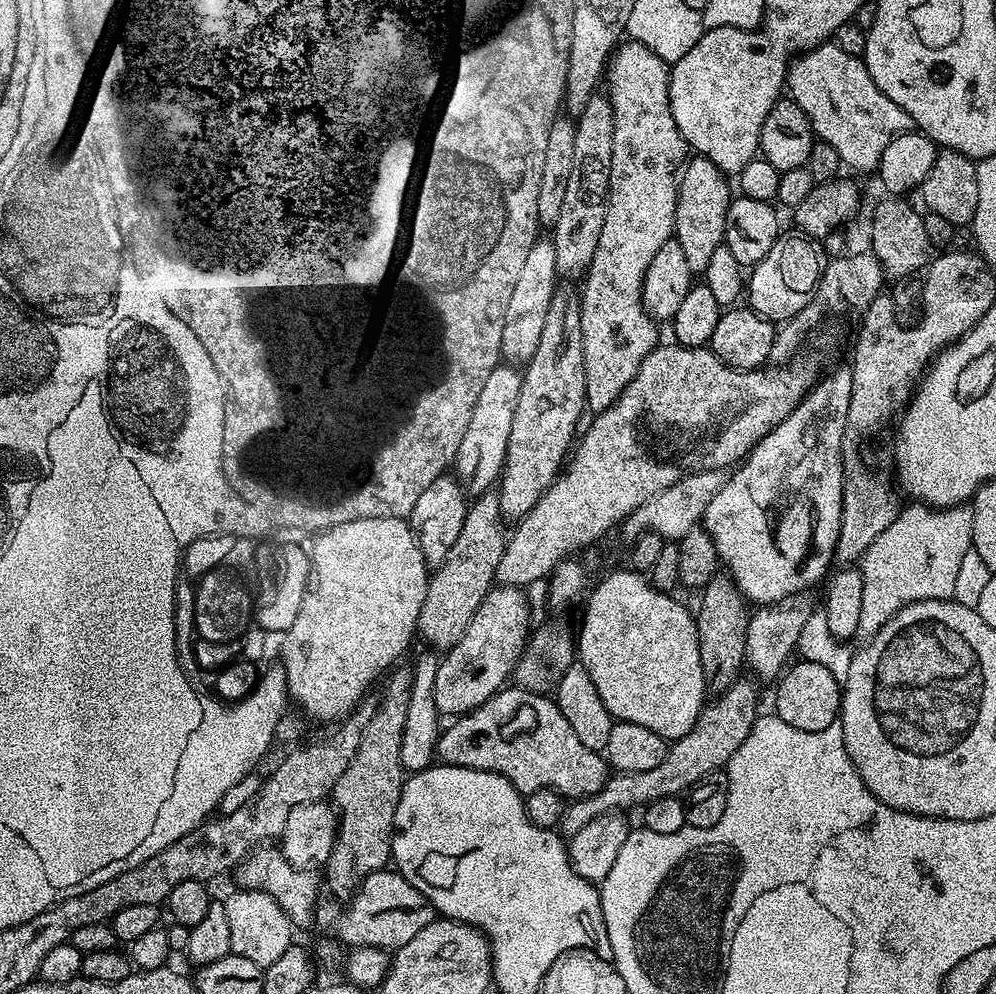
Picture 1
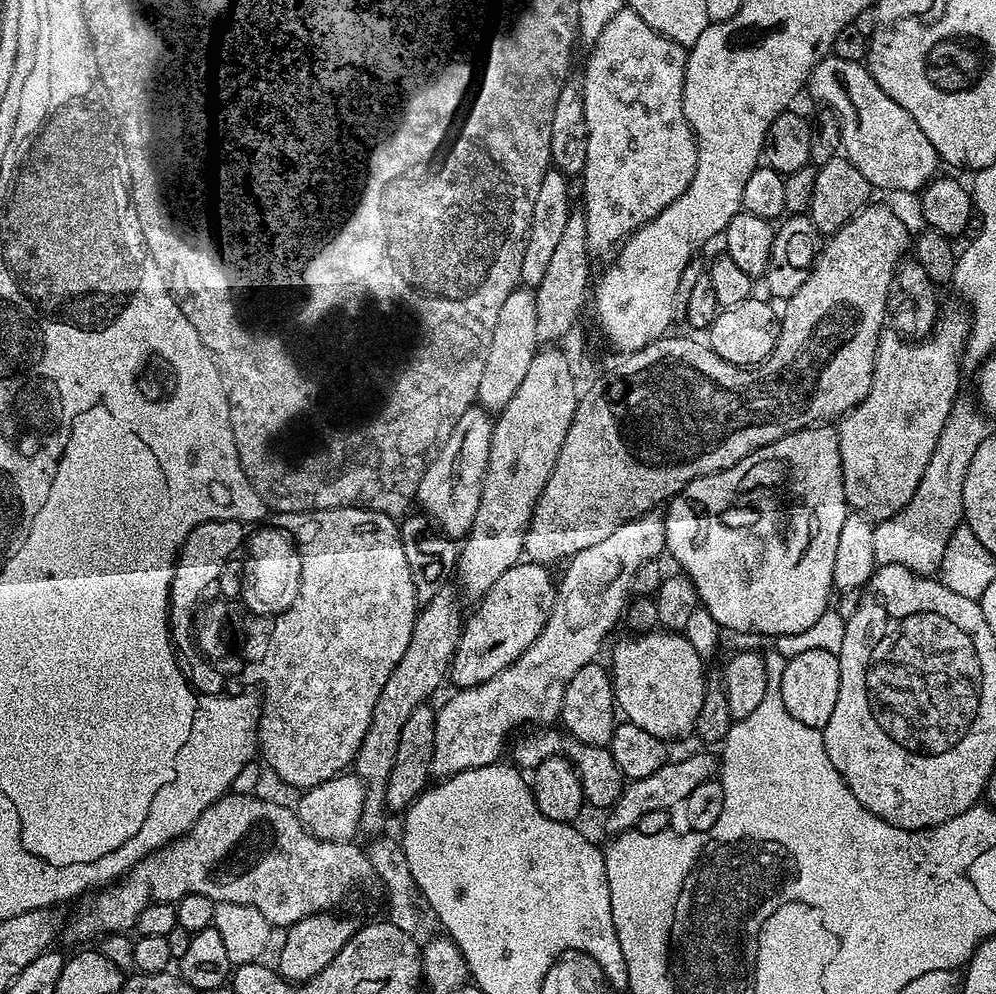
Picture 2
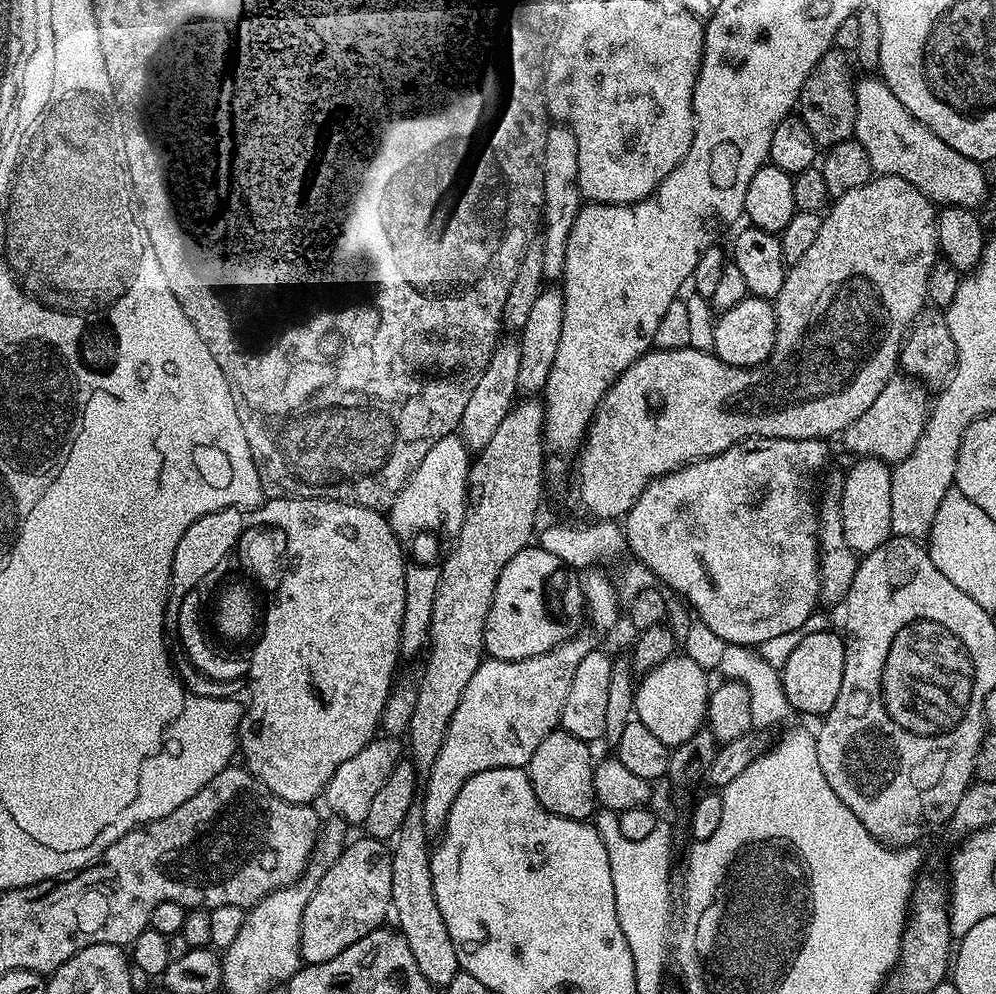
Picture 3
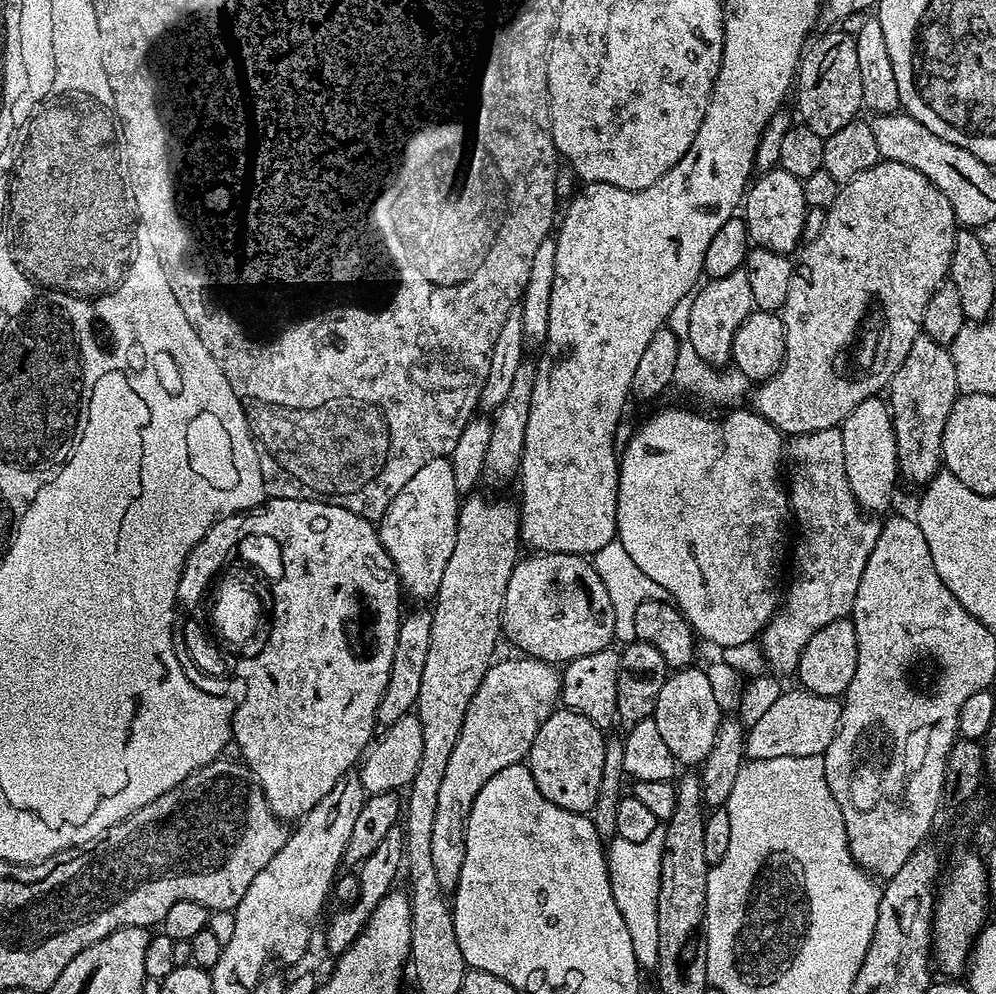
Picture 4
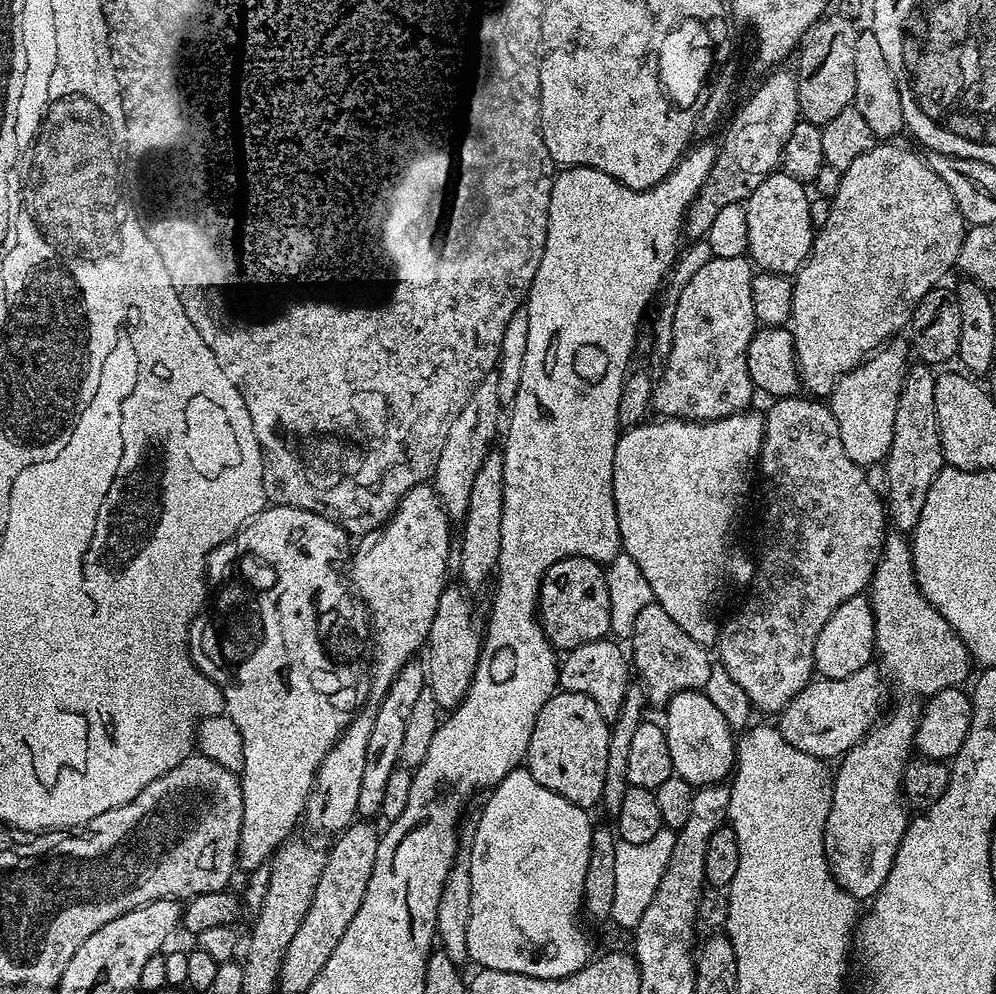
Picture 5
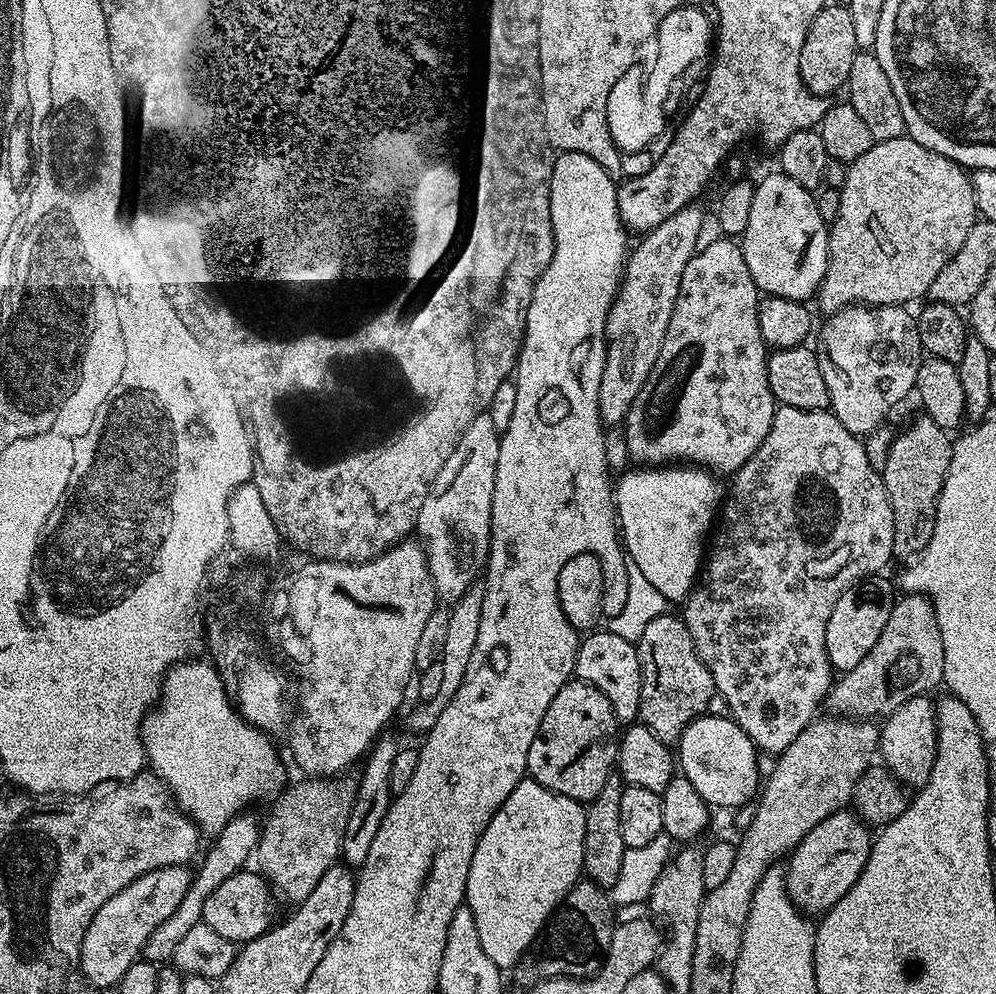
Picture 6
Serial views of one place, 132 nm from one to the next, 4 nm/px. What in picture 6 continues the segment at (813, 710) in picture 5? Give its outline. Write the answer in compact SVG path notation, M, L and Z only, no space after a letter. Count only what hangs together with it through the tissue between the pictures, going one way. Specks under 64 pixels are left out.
M904 594L897 599L890 610L890 619L882 630L882 638L874 642L874 650L854 666L854 670L843 673L833 683L826 697L826 708L833 716L845 718L887 718L902 702L910 698L931 693L931 688L941 687L944 678L944 655L942 654L942 634L938 630L938 618L934 606L926 596Z

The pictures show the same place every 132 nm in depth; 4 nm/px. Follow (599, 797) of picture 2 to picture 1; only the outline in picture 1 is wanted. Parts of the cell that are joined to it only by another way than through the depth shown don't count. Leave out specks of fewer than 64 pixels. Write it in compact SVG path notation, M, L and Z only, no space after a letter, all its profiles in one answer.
M512 687L501 688L473 712L453 719L440 733L437 757L459 768L502 774L522 794L553 788L569 801L598 794L610 775L607 759L581 742L551 695Z

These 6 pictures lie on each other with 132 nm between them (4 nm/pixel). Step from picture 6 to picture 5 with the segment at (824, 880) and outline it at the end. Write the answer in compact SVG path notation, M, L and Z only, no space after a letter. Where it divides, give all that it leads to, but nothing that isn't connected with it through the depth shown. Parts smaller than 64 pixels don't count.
M908 708L898 709L889 720L881 719L868 735L861 738L859 744L839 757L840 769L836 774L834 772L831 781L832 801L830 814L824 823L824 853L838 886L858 902L871 901L876 891L886 882L890 866L898 854L898 846L908 829L910 808L903 790L904 769L908 767L910 753L914 748L917 719L917 713Z

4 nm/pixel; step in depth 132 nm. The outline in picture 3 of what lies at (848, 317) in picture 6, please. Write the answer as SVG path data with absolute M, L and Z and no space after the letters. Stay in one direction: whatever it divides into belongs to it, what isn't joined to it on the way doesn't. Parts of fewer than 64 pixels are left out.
M860 458L852 469L847 469L842 490L842 530L846 530L846 542L850 550L858 554L867 554L878 550L893 535L890 526L890 482L892 481L892 468L885 461L875 458Z

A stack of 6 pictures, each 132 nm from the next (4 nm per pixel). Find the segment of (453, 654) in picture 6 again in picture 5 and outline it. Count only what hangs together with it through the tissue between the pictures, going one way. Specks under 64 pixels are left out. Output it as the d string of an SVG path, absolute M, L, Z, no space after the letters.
M500 450L489 452L482 462L481 469L474 476L474 486L470 488L470 506L466 510L462 527L464 533L460 536L460 580L459 583L465 589L480 588L484 583L489 583L490 577L495 573L498 554L502 550L502 502L504 501L504 479L502 478L502 466L504 465L504 453Z

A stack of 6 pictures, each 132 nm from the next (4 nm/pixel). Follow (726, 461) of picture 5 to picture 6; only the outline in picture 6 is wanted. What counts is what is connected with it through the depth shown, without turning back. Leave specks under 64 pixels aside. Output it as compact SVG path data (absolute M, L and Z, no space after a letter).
M636 466L625 471L617 480L620 481L614 484L614 507L622 548L628 551L627 559L642 570L643 576L658 589L662 598L670 602L687 600L702 571L706 541L722 504L717 477L699 466Z

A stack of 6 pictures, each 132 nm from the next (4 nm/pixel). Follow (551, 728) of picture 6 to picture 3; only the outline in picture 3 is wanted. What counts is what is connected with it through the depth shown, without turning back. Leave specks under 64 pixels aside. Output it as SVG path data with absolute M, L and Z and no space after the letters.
M557 730L542 738L538 750L534 750L534 758L530 758L526 771L538 802L542 802L550 814L587 821L597 811L592 777L594 759L592 760L592 752L588 748L591 748L589 741L579 740L574 738L574 734Z

